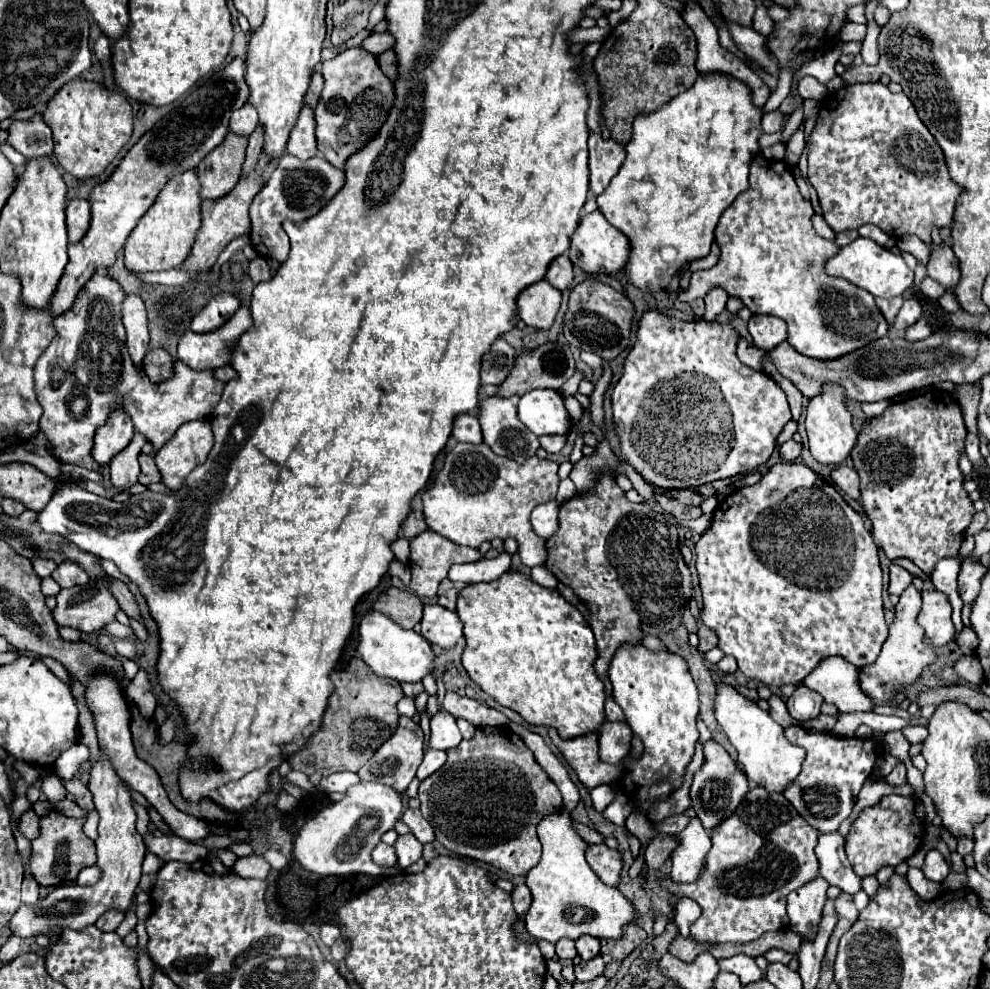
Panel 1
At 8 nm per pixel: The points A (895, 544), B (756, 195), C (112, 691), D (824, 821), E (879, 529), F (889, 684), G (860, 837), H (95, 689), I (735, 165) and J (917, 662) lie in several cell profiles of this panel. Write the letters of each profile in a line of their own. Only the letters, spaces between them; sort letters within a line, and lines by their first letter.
A E
B
C H
D
F J
G
I

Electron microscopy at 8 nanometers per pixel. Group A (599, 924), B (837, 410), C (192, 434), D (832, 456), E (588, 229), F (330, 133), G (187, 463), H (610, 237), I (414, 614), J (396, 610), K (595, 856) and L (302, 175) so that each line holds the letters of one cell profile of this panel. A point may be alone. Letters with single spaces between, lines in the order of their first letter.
A
B D
C G
E H
F
I J
K
L

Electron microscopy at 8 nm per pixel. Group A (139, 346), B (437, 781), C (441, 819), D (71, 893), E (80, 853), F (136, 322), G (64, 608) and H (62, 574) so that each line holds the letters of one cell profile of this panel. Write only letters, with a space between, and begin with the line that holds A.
A F
B C
D
E
G
H

